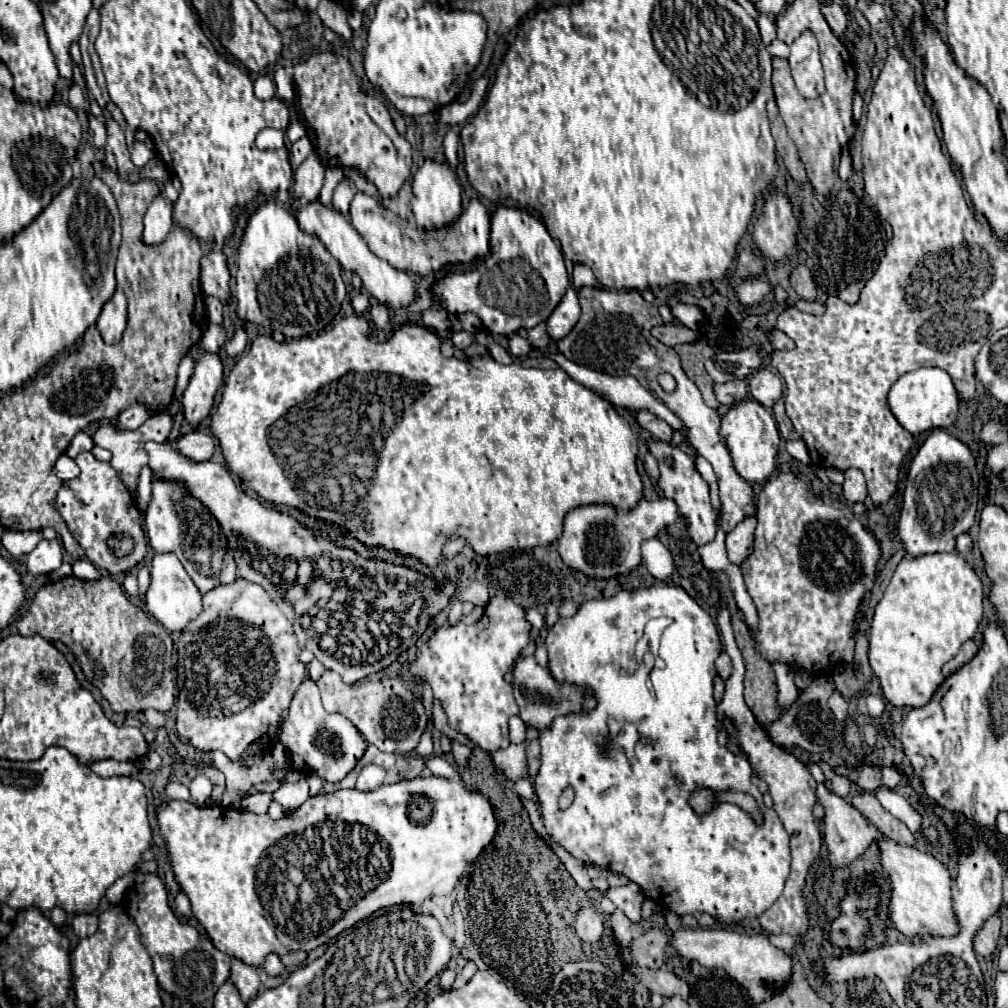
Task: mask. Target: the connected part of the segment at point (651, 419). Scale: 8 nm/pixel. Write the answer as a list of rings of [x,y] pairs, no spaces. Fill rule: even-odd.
[[[639,410],[637,416],[635,416],[635,420],[637,420],[637,424],[639,424],[641,428],[645,428],[645,430],[647,430],[651,436],[655,436],[657,440],[663,440],[663,442],[669,442],[669,440],[671,440],[673,428],[671,428],[667,422],[663,422],[661,418],[657,418],[655,414],[651,414],[651,412],[647,412],[647,410]]]

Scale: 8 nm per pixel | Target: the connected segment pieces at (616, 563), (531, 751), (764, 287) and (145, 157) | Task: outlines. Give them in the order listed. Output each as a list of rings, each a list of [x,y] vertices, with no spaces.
[[[667,498],[659,500],[639,500],[635,508],[629,512],[619,510],[611,504],[587,504],[573,508],[565,516],[565,528],[559,538],[557,552],[567,568],[585,574],[591,580],[607,580],[617,578],[621,574],[629,574],[641,562],[641,544],[649,538],[657,538],[657,534],[669,526],[669,522],[677,520],[677,504]]]
[[[539,738],[531,740],[527,744],[527,764],[529,764],[529,776],[531,780],[537,776],[539,768],[541,768],[541,744],[539,744]]]
[[[747,280],[737,290],[737,302],[741,306],[753,306],[763,300],[763,296],[769,292],[769,284],[761,280]]]
[[[135,142],[135,144],[133,144],[131,158],[133,158],[133,164],[135,164],[137,168],[143,168],[143,166],[149,162],[149,158],[153,158],[153,154],[155,154],[153,144],[141,144],[141,142]]]

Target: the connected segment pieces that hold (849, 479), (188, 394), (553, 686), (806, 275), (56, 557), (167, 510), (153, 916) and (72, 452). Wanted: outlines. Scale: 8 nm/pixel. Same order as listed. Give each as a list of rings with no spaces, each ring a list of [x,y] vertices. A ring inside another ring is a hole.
[[[859,468],[845,470],[845,482],[843,482],[843,496],[847,504],[863,502],[867,498],[867,482]]]
[[[197,344],[191,348],[191,354],[195,356],[195,374],[191,376],[181,404],[189,426],[199,426],[209,416],[215,392],[223,382],[223,364],[219,356],[199,352]]]
[[[519,658],[515,668],[513,668],[513,694],[519,704],[519,718],[529,726],[539,732],[545,728],[551,728],[553,720],[557,716],[569,716],[569,714],[583,714],[591,712],[597,708],[597,698],[595,694],[585,694],[581,686],[577,684],[565,684],[559,680],[553,680],[551,672],[547,666],[539,666],[535,658]]]
[[[797,266],[793,272],[791,272],[791,286],[795,288],[795,292],[799,296],[803,296],[805,300],[815,300],[817,296],[817,288],[815,288],[815,282],[811,278],[811,272],[805,268],[805,266]]]
[[[41,540],[33,552],[27,554],[27,568],[31,574],[49,574],[63,562],[63,546],[59,540]]]
[[[153,480],[153,500],[149,502],[143,514],[145,534],[149,536],[149,544],[155,552],[173,552],[201,594],[225,584],[233,584],[237,580],[237,566],[233,560],[233,552],[229,552],[227,538],[219,526],[219,522],[209,514],[209,510],[195,498],[187,494],[185,488],[177,482]],[[185,516],[197,516],[195,522],[187,522]]]
[[[137,874],[135,886],[127,892],[121,906],[139,926],[141,940],[153,958],[155,976],[167,992],[179,998],[189,998],[191,1002],[203,1002],[215,996],[217,988],[229,978],[231,956],[217,950],[205,934],[173,914],[165,886],[155,874]]]
[[[79,432],[79,434],[73,438],[73,442],[69,444],[69,448],[67,448],[67,456],[75,460],[81,452],[89,452],[91,448],[93,448],[93,440],[91,440],[91,436],[85,434],[85,432]]]

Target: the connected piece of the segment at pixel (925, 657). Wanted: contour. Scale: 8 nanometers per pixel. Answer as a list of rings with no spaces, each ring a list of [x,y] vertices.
[[[955,550],[947,554],[905,556],[897,566],[883,598],[875,606],[869,628],[869,664],[873,676],[879,680],[883,696],[897,708],[925,706],[935,690],[945,680],[941,674],[943,664],[957,656],[963,642],[973,638],[983,616],[983,586],[973,568]]]

